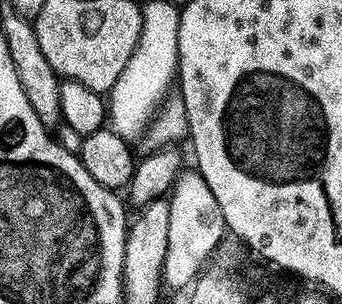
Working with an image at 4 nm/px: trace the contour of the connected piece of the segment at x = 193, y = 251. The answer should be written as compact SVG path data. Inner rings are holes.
M188 168L181 173L180 182L173 185L169 201L168 254L162 267L162 278L166 288L182 288L185 284L186 288L194 284L204 265L215 255L214 247L221 242L222 235L227 235L228 229L220 202L216 202L212 190L208 190L208 182L204 182L195 169Z

